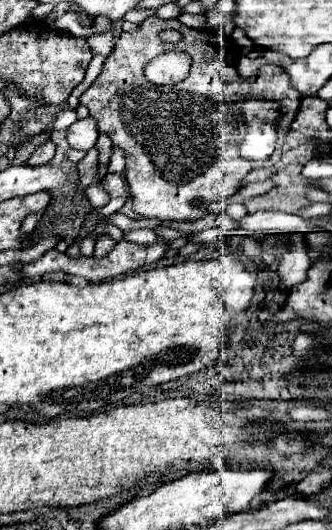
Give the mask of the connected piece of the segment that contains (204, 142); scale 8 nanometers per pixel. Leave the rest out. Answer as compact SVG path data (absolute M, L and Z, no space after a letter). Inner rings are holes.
M148 17L138 31L126 33L122 31L116 49L112 55L106 57L104 67L96 81L82 93L80 103L88 107L90 115L96 119L98 131L104 131L114 147L120 147L124 151L126 159L126 183L132 197L132 211L138 217L144 219L170 219L170 221L196 221L206 215L208 205L214 203L214 199L228 199L236 193L236 187L242 187L242 179L256 169L254 163L244 161L238 157L238 145L242 137L246 135L246 125L242 125L242 113L234 109L234 101L248 99L248 97L266 97L266 99L278 99L286 105L288 115L284 117L284 123L292 123L292 119L298 113L298 105L302 101L302 95L294 91L290 77L284 73L280 65L264 65L256 77L242 77L236 69L234 61L234 43L230 37L222 35L214 29L190 29L182 25L178 19L164 21L160 17ZM164 29L178 29L184 33L182 41L176 45L164 43L158 39L158 33ZM164 51L184 51L192 57L190 73L184 81L174 85L152 85L144 77L144 65L154 59L156 55Z

